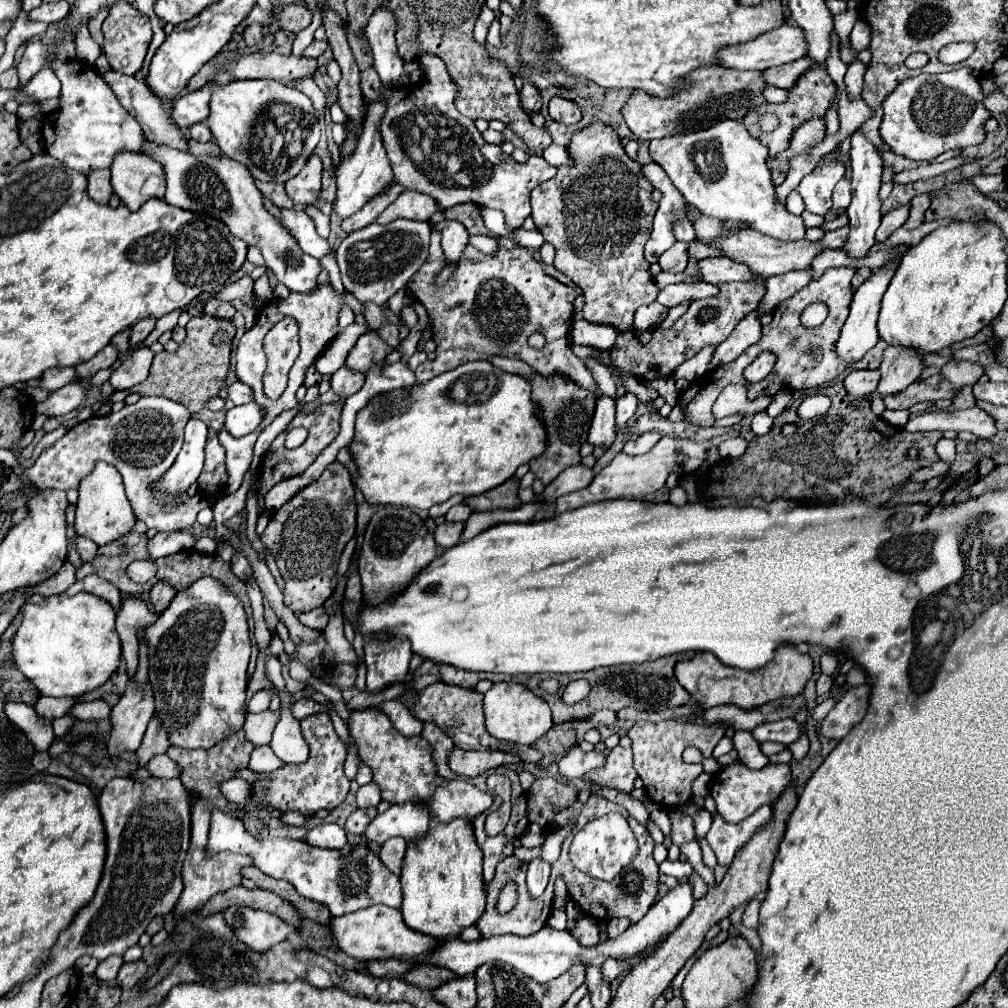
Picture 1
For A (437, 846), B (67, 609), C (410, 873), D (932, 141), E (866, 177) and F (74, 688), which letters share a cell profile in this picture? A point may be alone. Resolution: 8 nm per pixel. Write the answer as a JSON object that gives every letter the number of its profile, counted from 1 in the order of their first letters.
{"A":1,"B":2,"C":1,"D":3,"E":4,"F":2}

